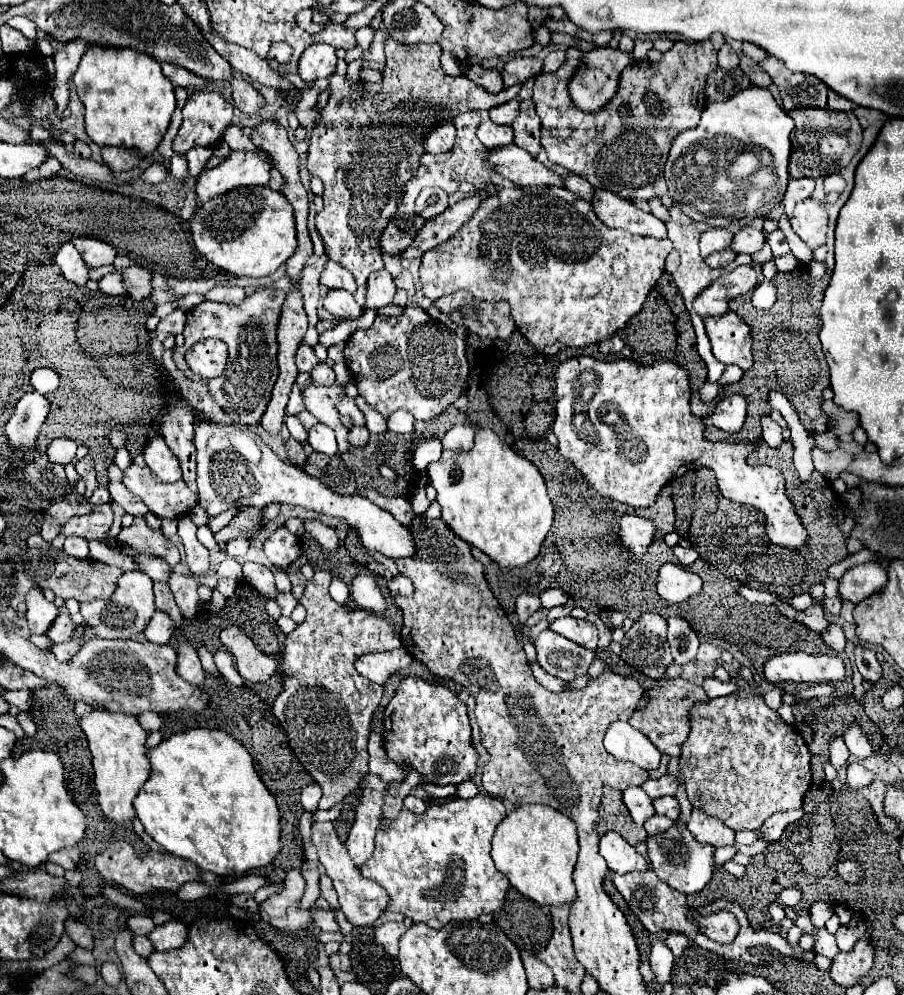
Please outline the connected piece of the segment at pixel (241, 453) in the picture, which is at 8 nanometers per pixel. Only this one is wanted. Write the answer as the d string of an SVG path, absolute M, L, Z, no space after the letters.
M202 418L200 422L196 422L194 428L194 444L198 450L198 502L210 516L248 504L254 504L258 508L266 506L268 502L298 504L346 520L352 528L356 528L356 534L360 536L366 548L372 548L388 558L416 554L410 530L396 522L390 512L378 508L364 496L332 492L328 486L324 486L314 476L306 474L302 468L296 468L280 460L260 440L260 436L248 430L240 430L234 426L224 428L208 418Z

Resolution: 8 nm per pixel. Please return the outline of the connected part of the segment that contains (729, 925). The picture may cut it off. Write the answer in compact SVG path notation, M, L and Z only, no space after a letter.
M690 909L690 916L702 926L702 932L706 936L718 942L732 942L740 930L737 919L730 912L719 911L708 916L700 916L694 909Z

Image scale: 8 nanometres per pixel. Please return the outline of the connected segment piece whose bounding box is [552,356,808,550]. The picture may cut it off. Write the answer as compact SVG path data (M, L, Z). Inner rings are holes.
M578 356L562 362L556 368L556 420L552 432L558 438L558 450L568 462L594 462L588 470L588 484L606 498L624 502L632 508L652 506L660 490L676 476L694 472L702 466L712 468L718 478L718 488L724 498L742 502L758 508L764 514L764 528L768 540L782 548L798 550L806 546L808 532L804 530L800 516L796 514L794 502L786 496L786 480L782 472L774 467L746 464L746 458L756 452L758 442L706 442L702 436L704 418L690 412L690 374L676 362L658 362L642 366L636 360L596 360L592 356Z

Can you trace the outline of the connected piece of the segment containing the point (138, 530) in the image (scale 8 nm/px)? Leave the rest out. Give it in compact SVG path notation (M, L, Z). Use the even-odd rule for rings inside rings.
M134 518L134 524L130 528L122 528L118 534L120 548L128 548L130 552L140 552L140 554L150 554L150 556L160 556L172 568L180 562L180 554L176 546L162 536L162 532L154 532L146 526L144 518Z

